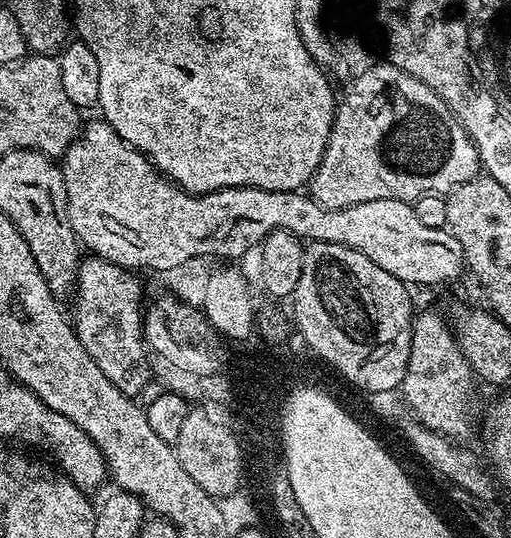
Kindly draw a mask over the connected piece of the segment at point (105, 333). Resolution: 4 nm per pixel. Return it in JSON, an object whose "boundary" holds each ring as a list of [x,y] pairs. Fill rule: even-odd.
{"boundary":[[[100,258],[82,259],[81,266],[77,269],[77,282],[75,285],[75,297],[77,296],[77,301],[73,304],[73,312],[71,311],[71,323],[77,332],[77,337],[83,346],[83,350],[87,350],[87,354],[91,354],[91,358],[95,358],[95,366],[99,366],[99,370],[103,370],[103,374],[107,374],[109,381],[112,382],[123,395],[130,398],[140,397],[145,384],[151,380],[151,356],[147,351],[144,332],[145,312],[143,311],[143,304],[141,306],[141,280],[137,276],[140,275],[138,275],[136,271],[120,268],[117,264],[112,264]]]}

